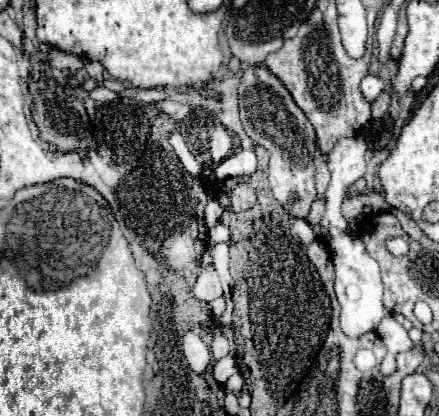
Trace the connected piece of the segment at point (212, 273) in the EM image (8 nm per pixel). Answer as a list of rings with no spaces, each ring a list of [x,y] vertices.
[[[206,268],[200,272],[196,284],[194,284],[194,296],[198,300],[204,300],[204,302],[212,302],[216,298],[220,298],[223,295],[222,286],[220,286],[220,280],[218,280],[218,274],[214,268]]]

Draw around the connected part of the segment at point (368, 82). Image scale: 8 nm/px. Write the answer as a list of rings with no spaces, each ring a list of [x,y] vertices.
[[[368,74],[368,76],[364,78],[364,82],[360,84],[360,88],[362,88],[364,98],[366,98],[368,102],[374,102],[374,100],[378,98],[378,94],[384,90],[384,82],[382,82],[378,76]]]

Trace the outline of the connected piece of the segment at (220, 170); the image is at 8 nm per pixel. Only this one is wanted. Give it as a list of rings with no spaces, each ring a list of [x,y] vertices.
[[[240,150],[230,158],[226,158],[224,162],[220,162],[214,168],[214,174],[216,178],[224,180],[228,176],[252,176],[256,168],[258,168],[258,162],[256,162],[254,150]]]

